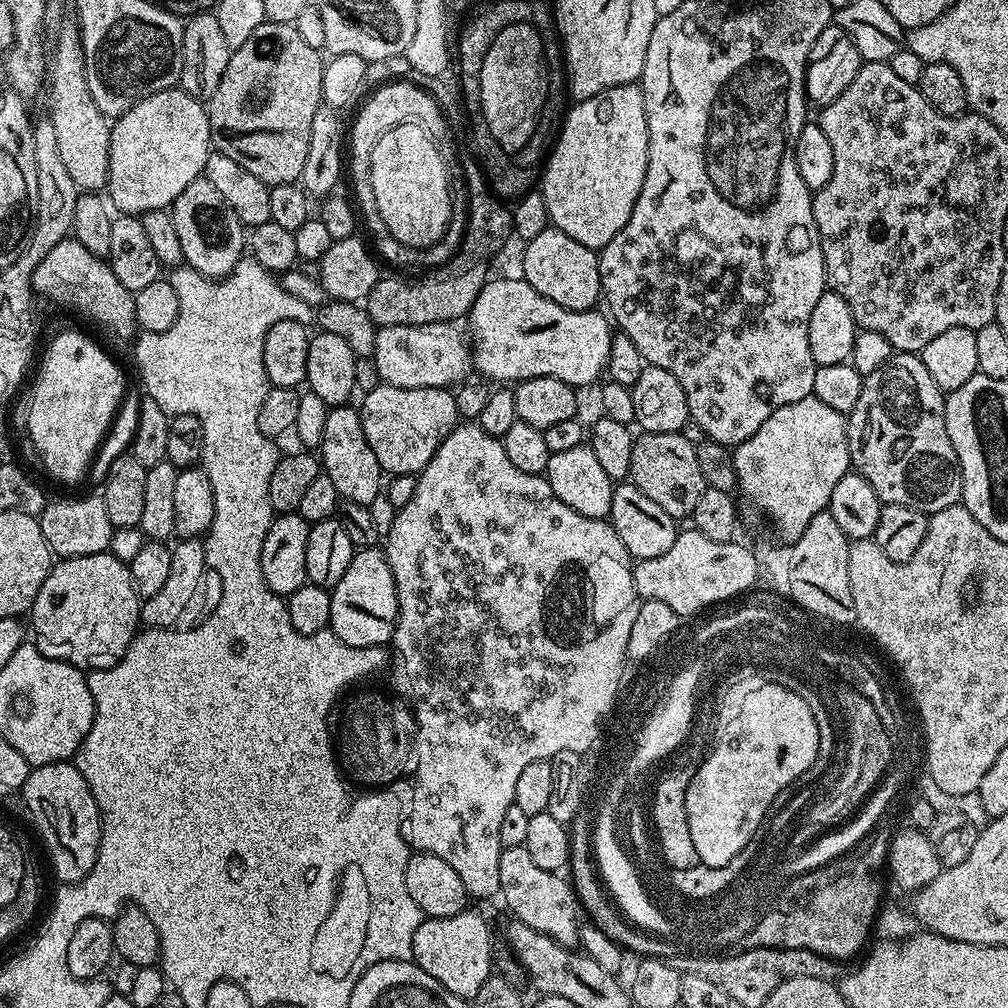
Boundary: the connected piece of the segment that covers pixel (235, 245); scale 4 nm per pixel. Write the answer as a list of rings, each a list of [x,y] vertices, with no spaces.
[[[206,179],[190,182],[182,194],[170,206],[174,230],[178,230],[178,242],[182,242],[184,264],[198,270],[204,276],[219,278],[229,272],[246,252],[246,229],[238,214],[226,206],[222,194]]]

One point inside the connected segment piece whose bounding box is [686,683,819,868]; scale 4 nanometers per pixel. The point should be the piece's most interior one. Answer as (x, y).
(768, 738)

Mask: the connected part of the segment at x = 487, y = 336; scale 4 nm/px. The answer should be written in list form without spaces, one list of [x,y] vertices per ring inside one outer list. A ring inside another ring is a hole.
[[[493,279],[485,283],[466,317],[466,324],[472,327],[470,345],[472,363],[477,373],[480,371],[482,375],[489,376],[484,377],[489,381],[519,382],[539,376],[558,378],[575,389],[595,385],[600,380],[599,376],[605,375],[614,328],[603,311],[571,312],[558,306],[558,302],[550,302],[550,298],[542,298],[542,294],[538,294],[538,290],[534,290],[534,286],[527,284],[524,279]]]

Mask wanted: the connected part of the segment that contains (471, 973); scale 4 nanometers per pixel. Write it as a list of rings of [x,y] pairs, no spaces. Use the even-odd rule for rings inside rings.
[[[465,910],[458,914],[450,914],[446,918],[421,919],[418,930],[414,934],[412,947],[412,960],[430,974],[450,994],[461,996],[464,1000],[471,1001],[473,996],[482,990],[482,982],[493,975],[492,968],[492,932],[484,921],[480,912]]]

